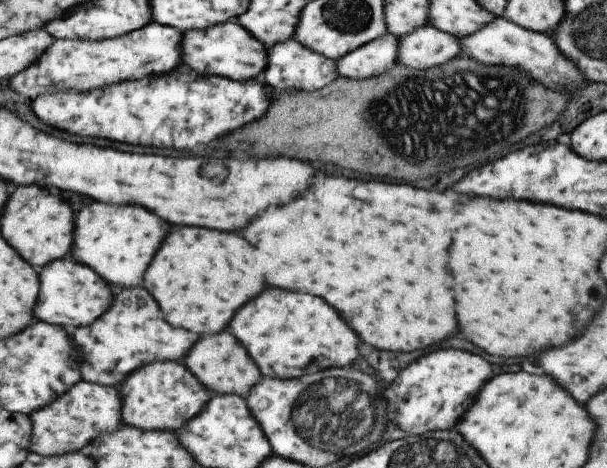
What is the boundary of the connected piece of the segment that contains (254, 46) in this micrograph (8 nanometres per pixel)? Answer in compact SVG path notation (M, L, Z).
M234 19L208 29L183 33L182 63L200 75L222 76L239 82L261 79L269 62L268 52L261 41Z

